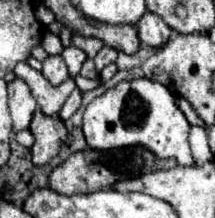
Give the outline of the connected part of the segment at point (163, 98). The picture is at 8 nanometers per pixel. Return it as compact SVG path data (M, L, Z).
M148 78L120 82L114 88L108 88L102 96L94 98L84 112L84 136L90 148L110 150L140 144L152 150L158 158L176 158L180 166L194 166L188 146L188 130L190 124L174 104L172 92Z

